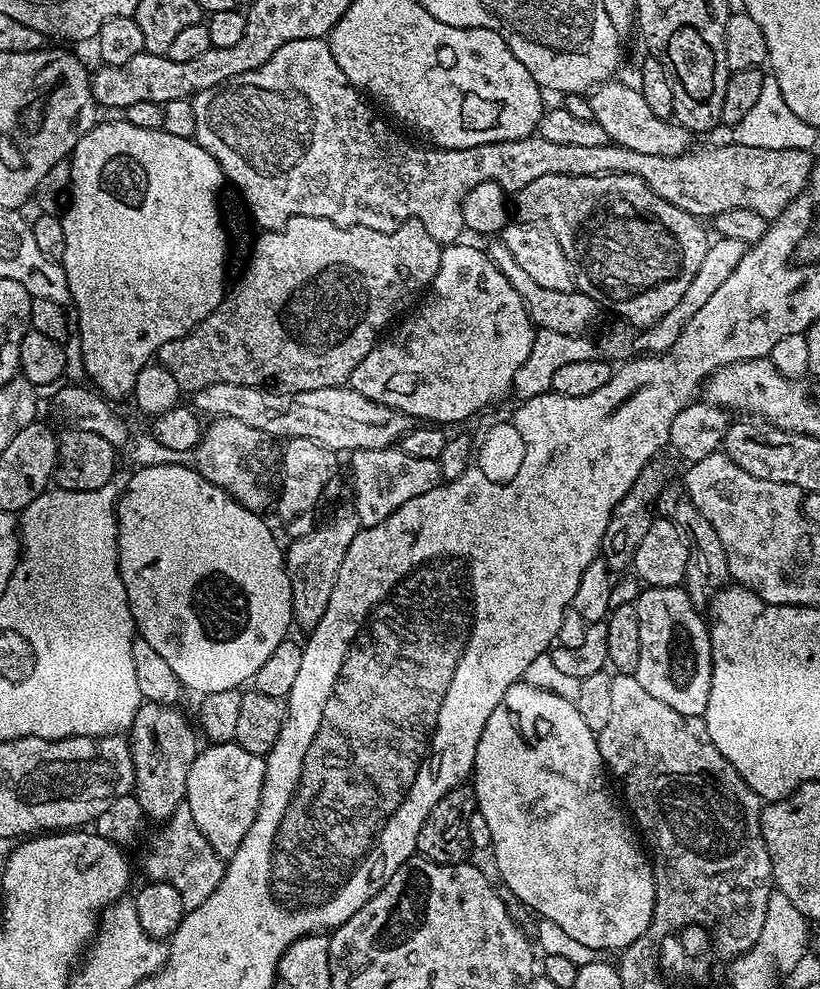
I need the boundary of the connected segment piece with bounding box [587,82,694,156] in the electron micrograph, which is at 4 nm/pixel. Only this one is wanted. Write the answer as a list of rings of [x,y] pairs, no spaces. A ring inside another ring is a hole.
[[[605,82],[591,89],[587,97],[592,111],[592,119],[602,130],[606,130],[611,143],[619,144],[626,150],[634,150],[638,154],[654,154],[655,156],[683,156],[694,144],[693,133],[672,120],[663,120],[650,110],[646,98],[642,98],[639,87],[628,84]]]

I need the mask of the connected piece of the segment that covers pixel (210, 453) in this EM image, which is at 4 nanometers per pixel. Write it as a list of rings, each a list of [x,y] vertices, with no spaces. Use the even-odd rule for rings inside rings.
[[[215,417],[209,424],[194,450],[198,473],[235,498],[244,509],[263,513],[268,504],[268,494],[261,484],[272,458],[271,437],[236,418]]]

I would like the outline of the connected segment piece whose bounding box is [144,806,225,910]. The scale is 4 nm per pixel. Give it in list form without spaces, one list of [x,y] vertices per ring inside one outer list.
[[[187,806],[176,809],[168,820],[159,825],[152,836],[148,849],[144,852],[144,872],[149,881],[158,884],[169,884],[178,890],[185,910],[202,906],[210,894],[222,882],[225,861],[212,849],[210,842],[198,830],[194,818]]]

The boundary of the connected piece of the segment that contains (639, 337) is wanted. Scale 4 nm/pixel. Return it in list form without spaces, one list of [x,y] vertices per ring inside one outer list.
[[[716,238],[709,243],[706,258],[702,258],[702,266],[698,266],[698,274],[694,274],[694,282],[690,282],[690,286],[686,286],[686,294],[682,294],[682,298],[678,298],[678,306],[674,306],[674,310],[670,310],[662,317],[657,324],[652,324],[649,328],[637,331],[633,334],[628,332],[612,332],[604,340],[603,355],[608,358],[612,356],[627,357],[635,349],[637,353],[644,354],[663,354],[674,346],[674,342],[680,336],[680,330],[684,327],[691,316],[698,314],[698,310],[702,310],[702,306],[706,306],[706,301],[710,299],[710,294],[714,294],[714,290],[718,290],[718,286],[722,286],[722,282],[726,282],[726,278],[730,278],[730,274],[734,274],[734,268],[738,266],[738,262],[742,262],[746,245],[741,241],[734,241],[732,238]]]

